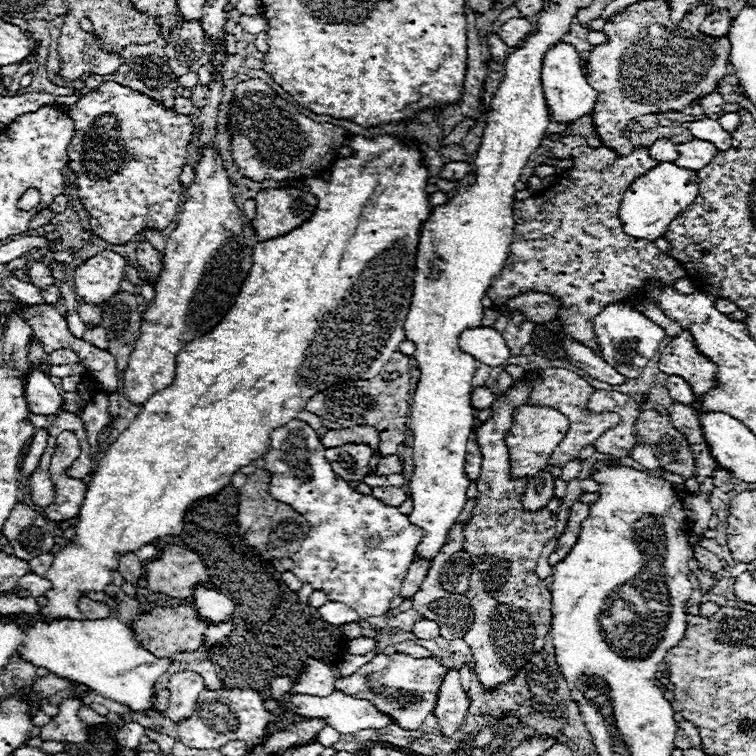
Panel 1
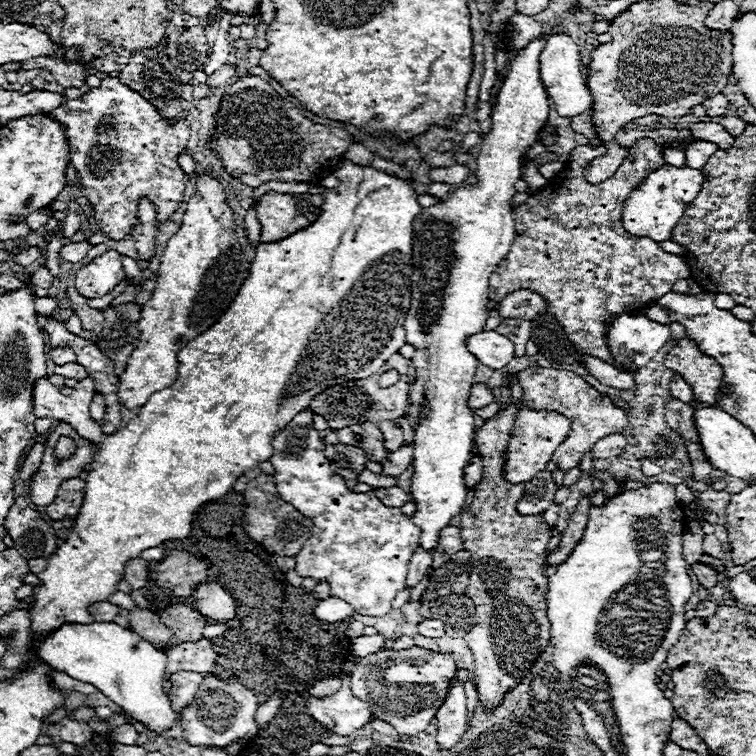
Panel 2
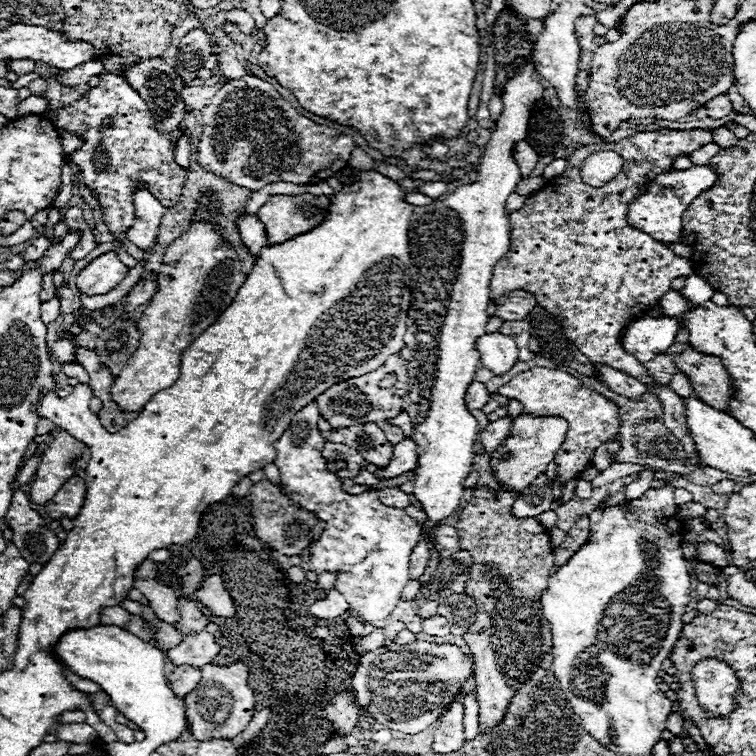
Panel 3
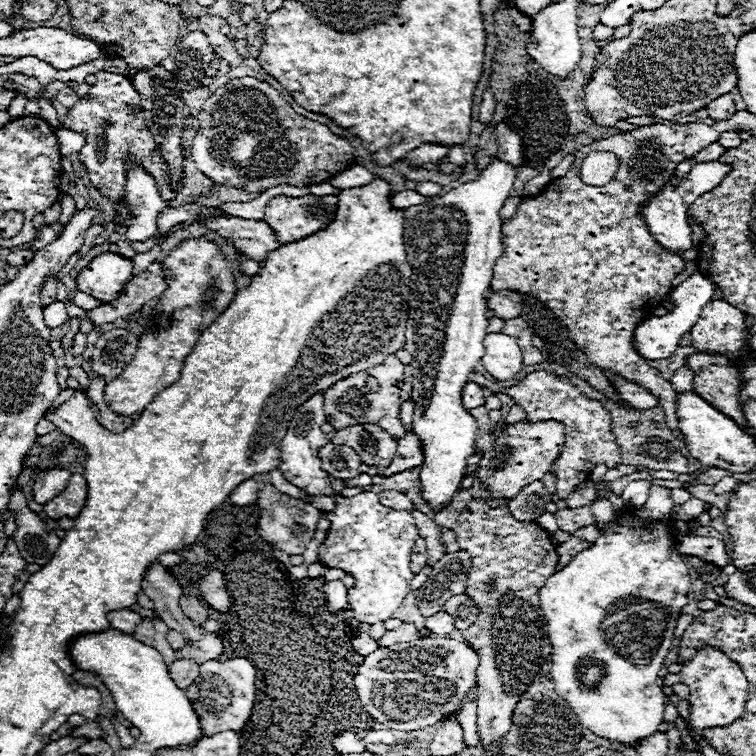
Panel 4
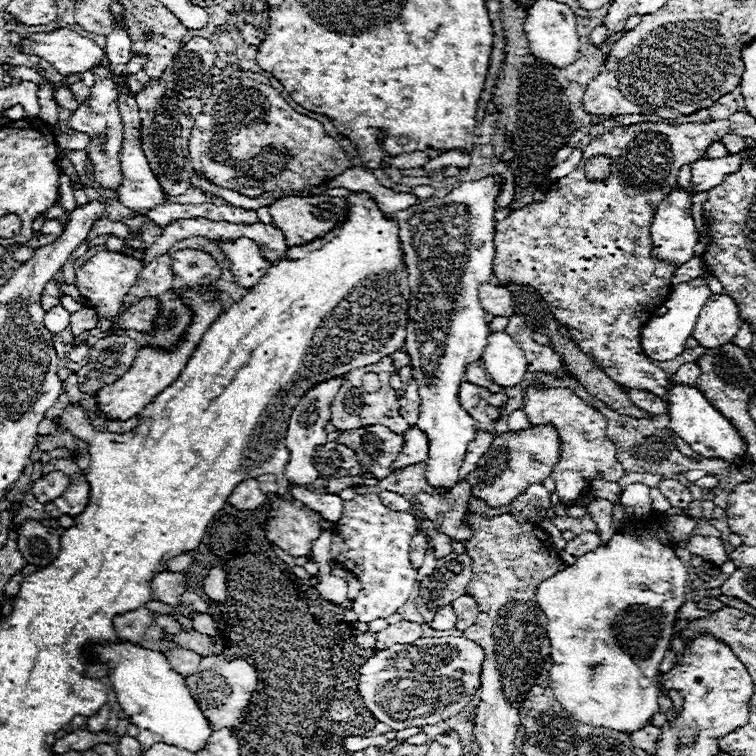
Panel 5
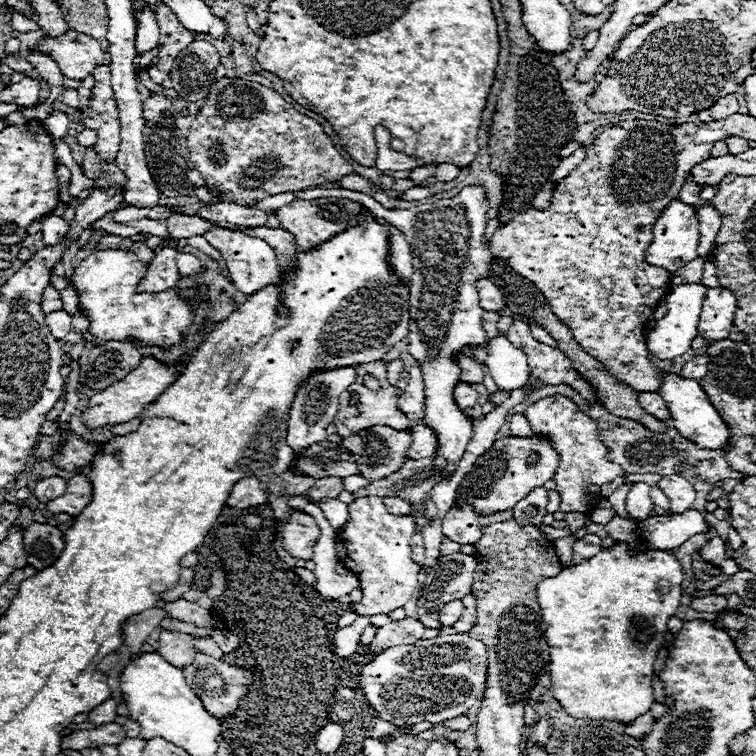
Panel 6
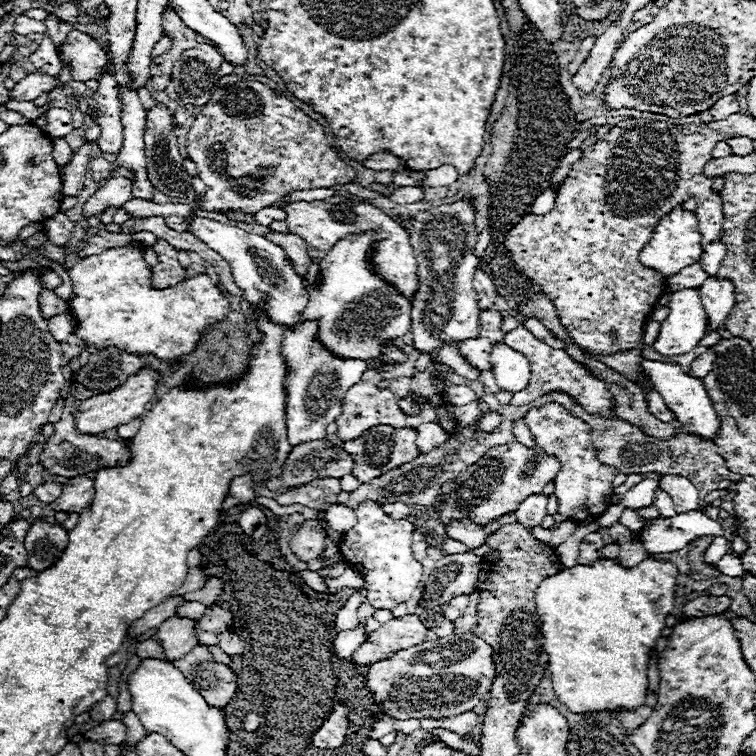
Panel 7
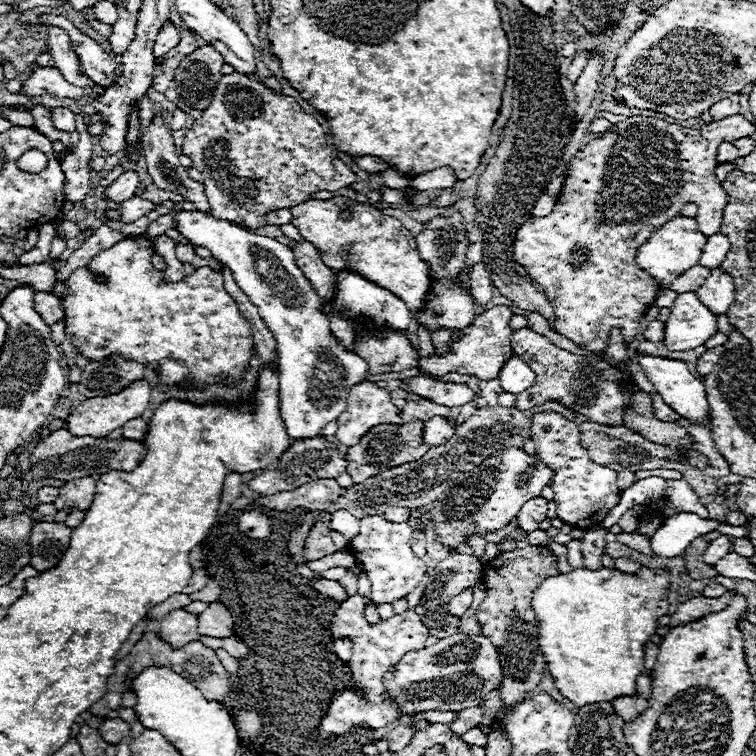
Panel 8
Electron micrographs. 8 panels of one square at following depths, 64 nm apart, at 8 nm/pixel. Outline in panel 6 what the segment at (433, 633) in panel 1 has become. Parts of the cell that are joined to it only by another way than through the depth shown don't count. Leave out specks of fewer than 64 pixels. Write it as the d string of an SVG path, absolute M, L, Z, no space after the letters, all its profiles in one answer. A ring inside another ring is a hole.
M452 600L452 602L444 604L444 608L440 610L440 622L442 622L444 626L452 626L452 624L460 618L462 608L464 608L462 600Z

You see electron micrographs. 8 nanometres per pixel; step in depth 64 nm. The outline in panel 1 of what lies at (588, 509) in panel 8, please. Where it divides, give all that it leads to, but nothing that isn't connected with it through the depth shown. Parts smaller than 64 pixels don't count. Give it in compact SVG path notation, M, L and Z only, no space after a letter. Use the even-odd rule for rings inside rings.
M544 368L544 370L532 370L530 376L534 380L530 382L532 392L528 396L528 404L556 408L570 420L570 430L568 430L566 438L560 442L560 446L548 458L548 464L564 468L570 460L578 458L578 454L584 446L594 444L594 440L600 438L606 430L620 424L620 414L616 414L616 412L598 412L596 414L596 412L588 410L588 400L590 400L590 394L594 392L594 388L584 378L580 378L576 372L570 372L564 368Z

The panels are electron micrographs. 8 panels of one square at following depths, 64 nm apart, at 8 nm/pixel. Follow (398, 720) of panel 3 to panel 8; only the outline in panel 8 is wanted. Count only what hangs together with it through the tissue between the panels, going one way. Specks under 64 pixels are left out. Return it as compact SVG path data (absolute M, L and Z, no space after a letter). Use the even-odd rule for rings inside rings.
M456 634L438 640L434 646L408 652L392 672L384 676L390 698L398 702L402 714L426 710L464 710L476 706L486 694L496 690L504 678L500 654L484 636Z

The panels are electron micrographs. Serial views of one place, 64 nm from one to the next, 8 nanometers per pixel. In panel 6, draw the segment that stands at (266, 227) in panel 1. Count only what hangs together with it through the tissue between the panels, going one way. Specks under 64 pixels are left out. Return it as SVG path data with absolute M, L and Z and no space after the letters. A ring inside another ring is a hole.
M318 198L318 200L296 200L274 212L278 214L282 230L288 230L296 236L298 248L312 250L312 248L318 248L324 242L328 242L332 236L336 236L352 226L358 226L358 214L362 210L364 210L362 204L346 200L346 198Z

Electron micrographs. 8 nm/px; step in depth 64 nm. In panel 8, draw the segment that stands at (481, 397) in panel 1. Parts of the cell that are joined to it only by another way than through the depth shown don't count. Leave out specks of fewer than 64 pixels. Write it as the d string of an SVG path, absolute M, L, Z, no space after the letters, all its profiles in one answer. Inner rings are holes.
M426 376L406 378L402 388L406 392L412 392L416 396L422 396L422 398L442 404L442 406L462 406L462 404L474 400L474 396L476 396L468 384L438 382L438 380L426 378Z

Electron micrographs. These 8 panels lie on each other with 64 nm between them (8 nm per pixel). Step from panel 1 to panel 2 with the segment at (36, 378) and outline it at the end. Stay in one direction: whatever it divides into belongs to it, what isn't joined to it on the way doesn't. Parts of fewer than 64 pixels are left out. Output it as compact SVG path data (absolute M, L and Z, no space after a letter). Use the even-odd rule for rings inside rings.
M344 160L340 164L340 168L334 172L334 176L340 180L338 188L328 188L328 192L324 192L324 204L322 204L322 212L318 216L318 220L308 226L306 230L298 230L292 236L272 242L272 244L260 244L256 248L256 256L254 256L254 264L250 266L250 274L244 280L244 286L240 288L240 294L236 294L232 306L226 310L224 316L220 316L220 320L210 326L204 334L200 334L198 338L194 338L192 342L186 344L186 348L182 348L178 352L178 378L176 382L160 392L154 392L148 402L140 408L138 416L134 420L128 422L126 428L118 430L116 434L104 434L100 424L94 422L90 418L88 412L88 404L94 398L94 384L90 378L84 378L76 384L74 394L70 396L62 396L60 390L56 386L52 386L46 378L40 378L34 384L34 414L38 418L50 418L50 420L58 420L58 422L66 422L70 424L82 438L86 438L88 442L94 444L96 454L92 458L90 470L88 470L88 478L86 478L86 498L82 502L80 514L74 520L74 528L72 534L68 536L68 540L50 556L48 566L44 572L38 574L40 578L40 586L34 586L34 602L32 608L28 610L30 614L30 636L34 638L44 638L48 636L52 630L58 630L62 624L90 624L94 622L92 614L88 612L88 606L92 602L106 602L110 598L110 594L118 592L118 582L124 578L124 568L126 562L132 558L140 558L142 550L148 548L156 548L162 546L166 540L184 540L192 534L192 518L198 512L198 508L210 500L218 500L224 498L224 494L234 486L234 482L252 468L258 468L260 462L266 462L272 454L272 438L284 430L284 426L288 426L288 422L302 412L308 402L312 402L312 398L320 392L324 392L326 388L330 388L332 384L340 384L346 380L358 380L358 378L368 378L372 374L376 374L386 360L396 354L404 344L406 344L406 332L404 332L404 320L410 308L410 292L412 292L412 220L420 214L420 206L416 202L418 194L410 188L408 180L398 180L390 174L378 172L374 168L362 168L352 164L350 160Z

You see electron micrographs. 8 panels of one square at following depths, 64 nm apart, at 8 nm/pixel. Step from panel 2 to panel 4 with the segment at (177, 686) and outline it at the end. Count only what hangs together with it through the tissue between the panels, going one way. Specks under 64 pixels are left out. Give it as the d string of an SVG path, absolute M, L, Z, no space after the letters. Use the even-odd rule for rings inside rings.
M180 658L180 660L174 660L172 666L170 666L170 674L174 678L174 682L186 690L190 686L190 682L198 676L198 664L194 660L188 660L188 658Z

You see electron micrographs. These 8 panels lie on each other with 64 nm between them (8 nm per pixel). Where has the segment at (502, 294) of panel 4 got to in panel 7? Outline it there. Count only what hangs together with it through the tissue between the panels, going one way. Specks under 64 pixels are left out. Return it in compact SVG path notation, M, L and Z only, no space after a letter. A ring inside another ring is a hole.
M476 270L474 278L472 278L472 286L474 286L476 294L478 294L478 306L482 310L490 310L490 306L498 298L498 292L496 292L496 286L494 286L492 278L484 270Z

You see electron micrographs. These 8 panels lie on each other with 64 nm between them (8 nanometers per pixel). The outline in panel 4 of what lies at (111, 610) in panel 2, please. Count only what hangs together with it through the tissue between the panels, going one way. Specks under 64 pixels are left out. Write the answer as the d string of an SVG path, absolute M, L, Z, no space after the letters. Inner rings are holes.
M116 610L116 612L108 614L110 626L120 630L120 632L124 632L124 634L130 634L130 636L134 636L134 630L142 620L144 618L134 610Z

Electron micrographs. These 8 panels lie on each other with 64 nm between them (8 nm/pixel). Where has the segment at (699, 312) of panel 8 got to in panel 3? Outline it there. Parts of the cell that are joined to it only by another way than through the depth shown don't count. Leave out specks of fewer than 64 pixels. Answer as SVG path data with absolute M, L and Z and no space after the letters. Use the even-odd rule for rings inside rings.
M692 274L692 276L686 278L686 284L680 290L680 294L684 294L684 298L688 298L690 304L700 306L700 304L712 300L714 290L712 290L712 286L708 286L708 282L704 282L704 278ZM642 316L628 324L626 334L622 338L622 346L626 352L634 354L640 362L650 362L658 354L664 354L676 340L682 324L676 318L662 316Z

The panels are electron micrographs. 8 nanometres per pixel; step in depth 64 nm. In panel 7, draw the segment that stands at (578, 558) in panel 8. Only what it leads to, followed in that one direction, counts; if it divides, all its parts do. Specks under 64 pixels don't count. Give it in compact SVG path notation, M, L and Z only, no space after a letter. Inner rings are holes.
M596 522L579 525L569 538L558 546L560 562L562 562L566 568L578 566L579 545L586 536L586 532L592 532L592 530L596 530L596 528L598 528Z

